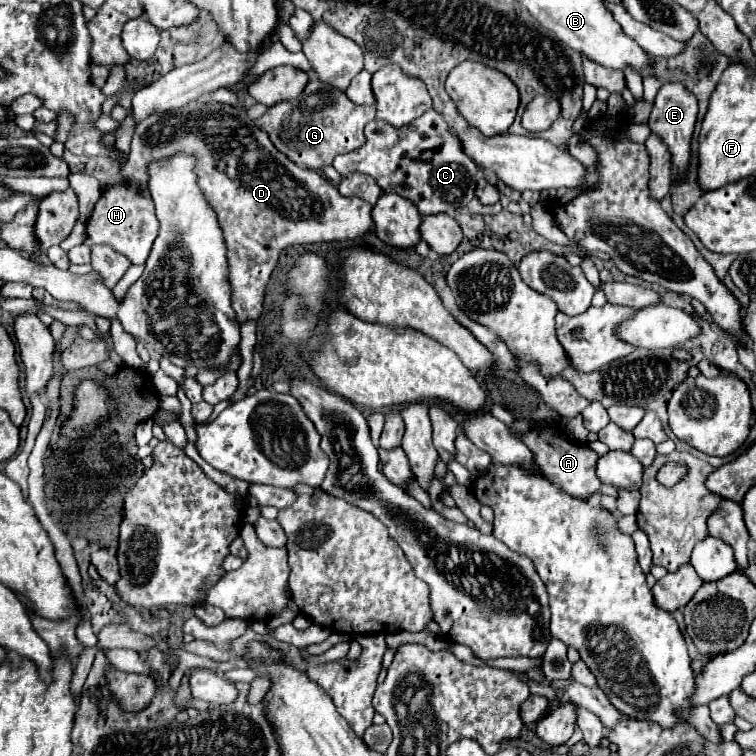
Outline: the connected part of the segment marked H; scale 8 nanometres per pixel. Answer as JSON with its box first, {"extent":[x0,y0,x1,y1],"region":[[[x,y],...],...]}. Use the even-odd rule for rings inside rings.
{"extent":[85,183,159,265],"region":[[[117,183],[117,185],[109,185],[103,189],[103,195],[97,201],[97,205],[87,221],[85,245],[89,245],[89,247],[109,245],[117,253],[125,255],[131,263],[143,265],[147,261],[151,245],[157,237],[157,229],[159,229],[159,221],[155,217],[155,207],[153,207],[151,195],[147,191],[137,193],[133,187]]]}

